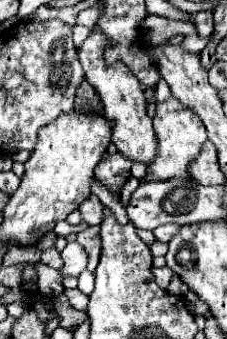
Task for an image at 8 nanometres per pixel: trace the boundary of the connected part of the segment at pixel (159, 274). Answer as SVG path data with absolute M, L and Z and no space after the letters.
M152 267L152 275L156 277L156 283L162 287L162 289L166 289L168 287L168 283L170 283L170 277L172 277L172 271L168 269L168 267Z

